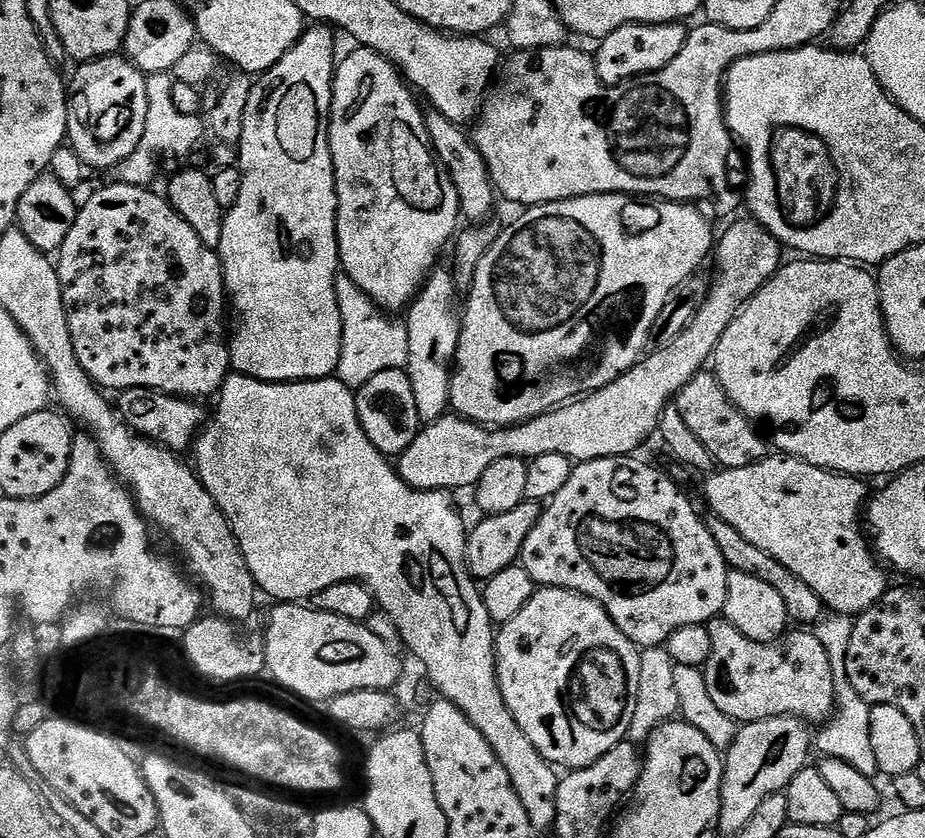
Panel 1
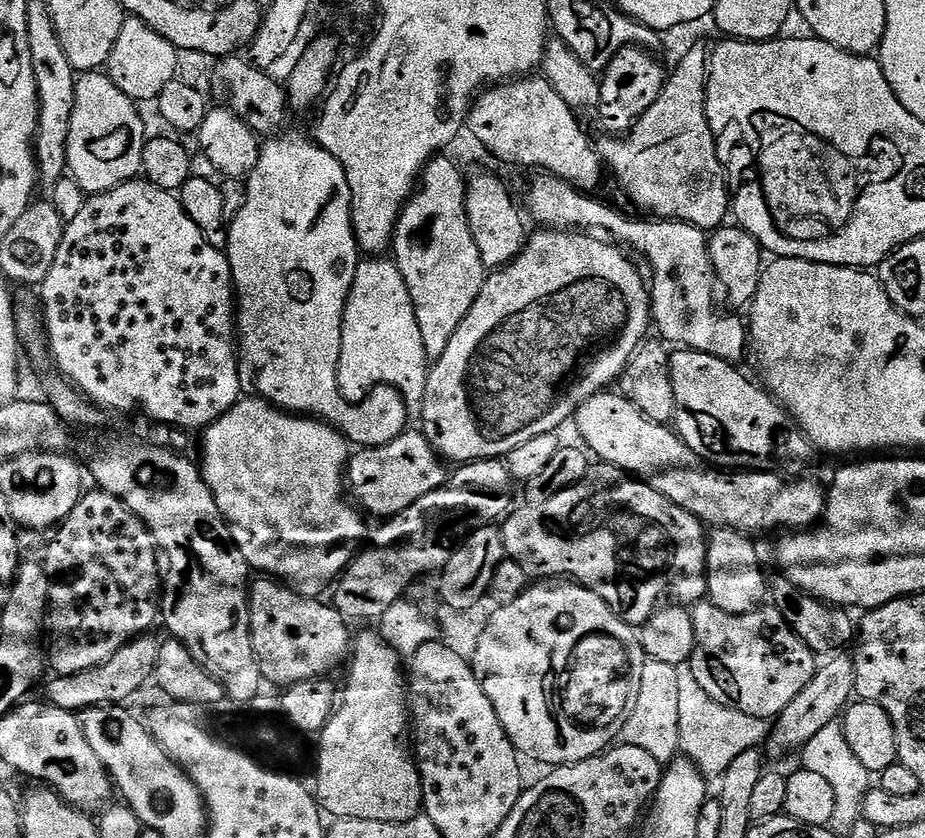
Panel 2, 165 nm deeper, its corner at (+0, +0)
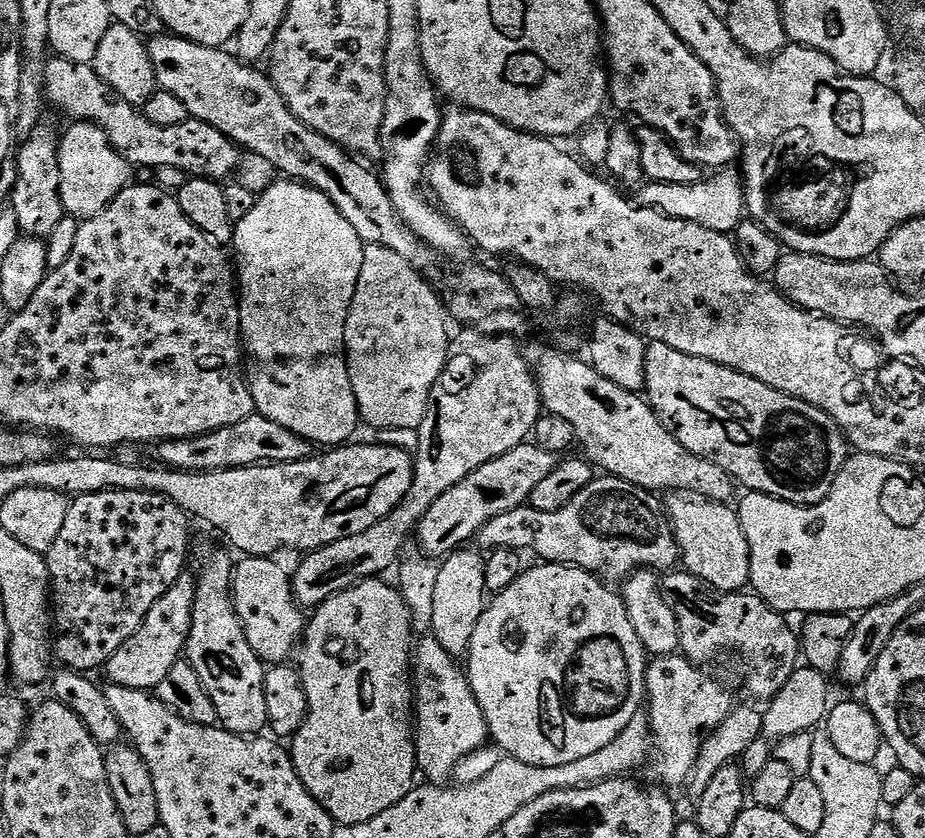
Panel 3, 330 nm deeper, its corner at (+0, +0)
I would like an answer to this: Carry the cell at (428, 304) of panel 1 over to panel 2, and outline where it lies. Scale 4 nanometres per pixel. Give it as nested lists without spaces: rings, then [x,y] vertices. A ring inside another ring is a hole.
[[[448,154],[433,156],[418,177],[418,187],[404,201],[396,219],[396,232],[392,235],[390,252],[398,270],[402,270],[402,278],[406,278],[406,290],[410,290],[410,302],[414,302],[418,330],[422,333],[422,346],[426,346],[426,354],[432,362],[446,354],[454,330],[458,330],[466,314],[470,314],[470,306],[474,306],[486,279],[486,267],[467,224],[466,192],[466,176],[460,173],[459,166]]]

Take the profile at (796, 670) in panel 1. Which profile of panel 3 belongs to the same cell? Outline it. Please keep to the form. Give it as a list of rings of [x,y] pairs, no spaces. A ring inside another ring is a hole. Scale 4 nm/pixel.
[[[687,570],[669,571],[663,577],[662,591],[678,618],[680,652],[692,663],[704,666],[719,652],[737,652],[748,667],[744,672],[748,692],[761,702],[772,700],[790,682],[802,656],[800,641],[787,619],[761,596],[747,591],[718,592]]]

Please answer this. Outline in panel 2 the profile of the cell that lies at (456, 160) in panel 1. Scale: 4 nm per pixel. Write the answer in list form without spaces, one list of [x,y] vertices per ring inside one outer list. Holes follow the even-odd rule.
[[[480,172],[467,179],[467,224],[478,245],[479,256],[487,269],[495,270],[516,257],[528,237],[520,212],[505,184],[494,174]]]

